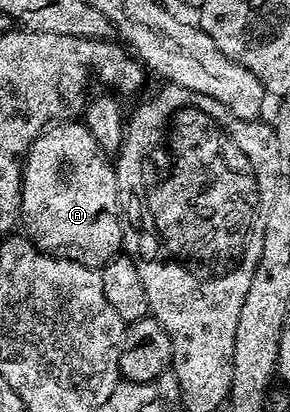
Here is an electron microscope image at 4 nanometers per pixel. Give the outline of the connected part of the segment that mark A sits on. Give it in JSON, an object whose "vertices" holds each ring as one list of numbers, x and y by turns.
{"vertices":[[53,124,38,136,27,151,21,190,21,228,27,239,32,240,42,252,60,256,63,260,76,260,90,268,102,269,114,256,120,255,123,246,123,222,119,211,115,165,109,159,108,153,97,146,86,124]]}

